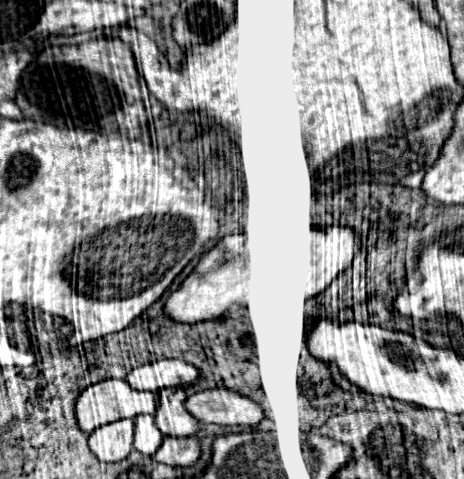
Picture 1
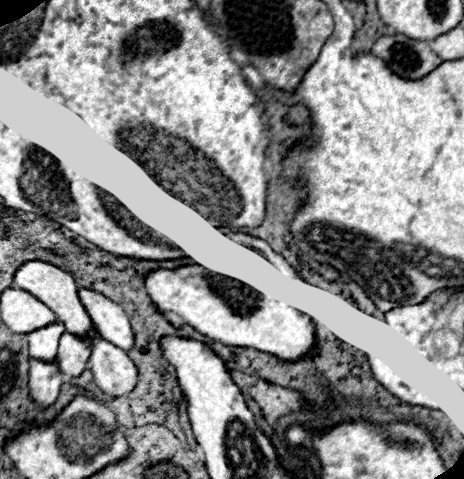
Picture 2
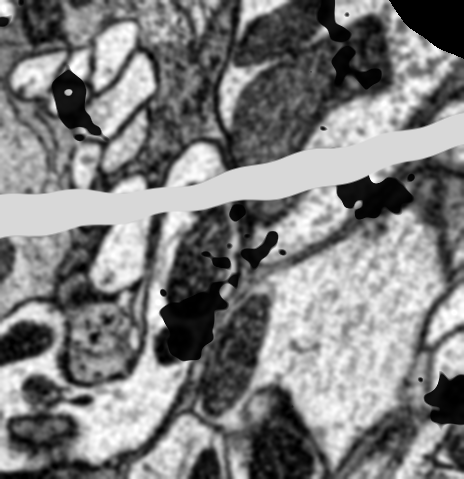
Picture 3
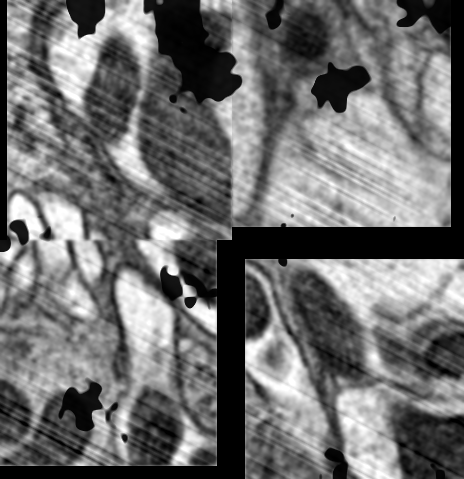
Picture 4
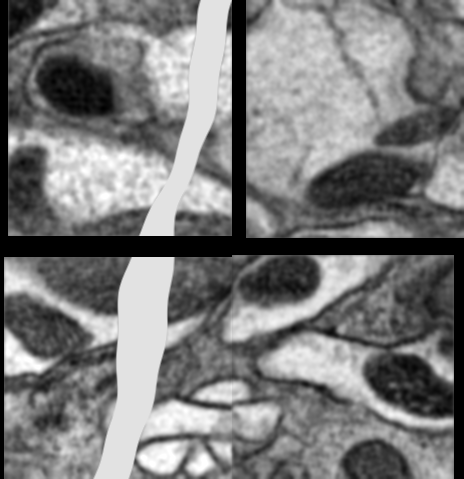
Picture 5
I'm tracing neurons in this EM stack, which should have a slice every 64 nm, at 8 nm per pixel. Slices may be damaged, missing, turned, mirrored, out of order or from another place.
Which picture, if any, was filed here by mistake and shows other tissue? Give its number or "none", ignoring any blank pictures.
none

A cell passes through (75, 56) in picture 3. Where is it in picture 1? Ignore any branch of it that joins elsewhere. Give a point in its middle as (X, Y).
(147, 437)

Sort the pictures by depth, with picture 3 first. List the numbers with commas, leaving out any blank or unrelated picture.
3, 4, 5, 2, 1

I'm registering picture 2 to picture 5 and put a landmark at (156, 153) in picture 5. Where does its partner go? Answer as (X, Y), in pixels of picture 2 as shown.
(251, 114)

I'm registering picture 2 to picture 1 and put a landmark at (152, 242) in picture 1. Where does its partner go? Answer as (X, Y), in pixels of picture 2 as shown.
(208, 191)

